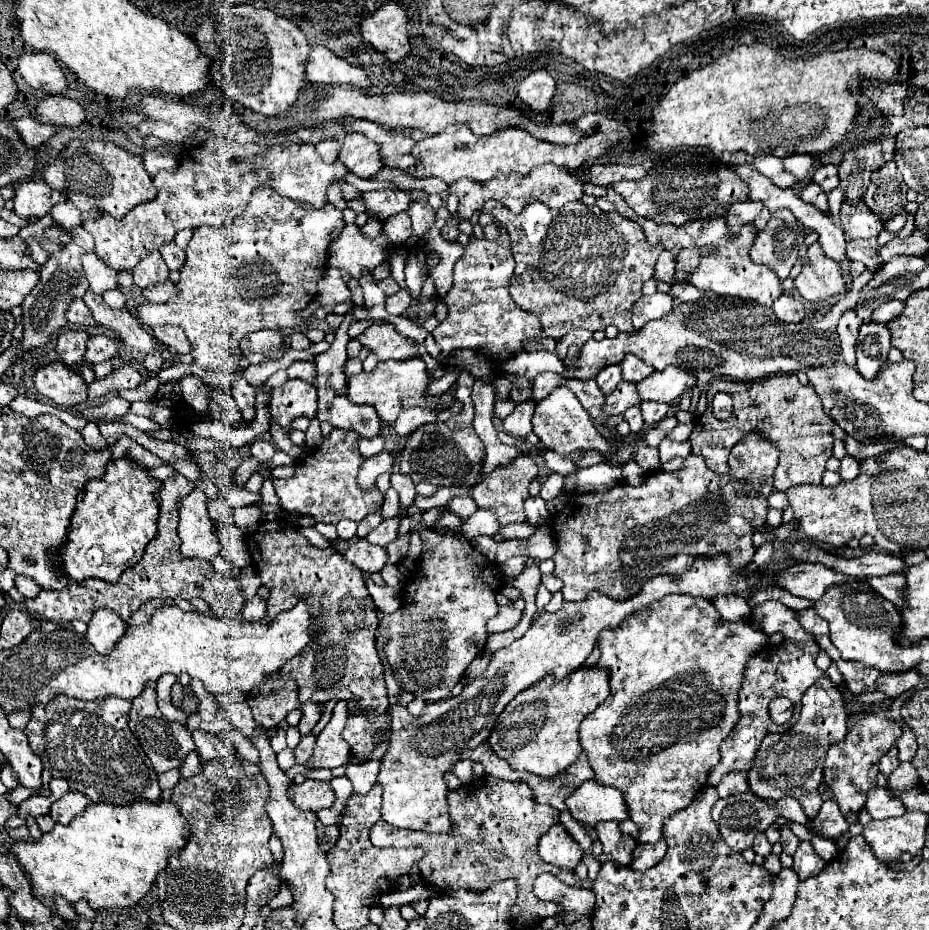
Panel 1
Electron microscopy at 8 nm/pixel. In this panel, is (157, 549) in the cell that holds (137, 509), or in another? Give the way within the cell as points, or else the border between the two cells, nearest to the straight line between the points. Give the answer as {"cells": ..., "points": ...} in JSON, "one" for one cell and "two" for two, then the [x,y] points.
{"cells":"two","points":[[114,583],[125,569],[132,567],[137,561],[141,560],[145,547],[157,534],[157,523],[160,513],[158,494],[162,489],[162,482]]}

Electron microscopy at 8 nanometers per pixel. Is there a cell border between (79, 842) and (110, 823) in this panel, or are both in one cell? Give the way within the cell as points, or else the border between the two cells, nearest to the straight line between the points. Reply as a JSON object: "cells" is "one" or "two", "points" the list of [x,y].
{"cells":"one","points":[[94,833]]}

